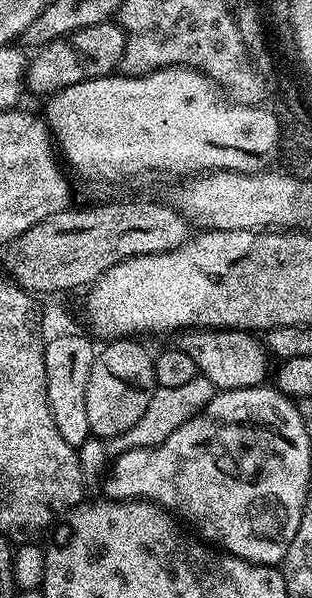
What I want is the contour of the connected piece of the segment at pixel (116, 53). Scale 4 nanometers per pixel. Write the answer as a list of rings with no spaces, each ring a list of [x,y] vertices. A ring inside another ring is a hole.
[[[108,20],[81,28],[73,37],[58,38],[34,51],[27,68],[26,89],[50,96],[78,82],[106,78],[120,69],[127,44],[127,34],[118,21]]]

